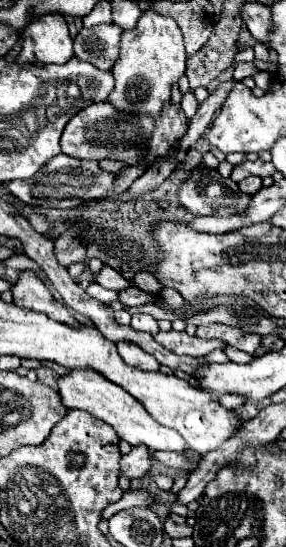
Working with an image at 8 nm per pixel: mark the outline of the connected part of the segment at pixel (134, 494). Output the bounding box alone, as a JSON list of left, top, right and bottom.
[101,491,153,519]

